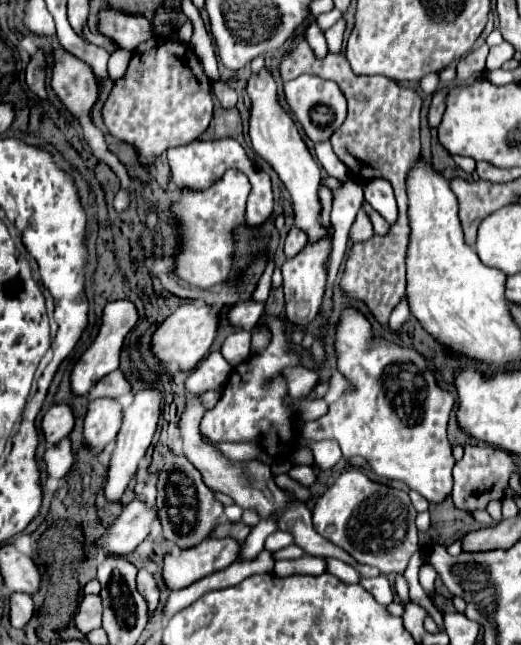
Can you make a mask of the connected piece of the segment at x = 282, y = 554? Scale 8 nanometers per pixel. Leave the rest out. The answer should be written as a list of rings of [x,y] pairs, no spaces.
[[[292,544],[284,549],[281,549],[273,553],[273,558],[275,561],[278,560],[292,560],[302,557],[304,551],[295,544]]]

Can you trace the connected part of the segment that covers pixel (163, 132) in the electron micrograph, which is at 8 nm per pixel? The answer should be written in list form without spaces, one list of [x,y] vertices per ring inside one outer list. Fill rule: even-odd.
[[[153,35],[147,43],[139,45],[133,51],[125,77],[117,79],[107,101],[103,103],[101,117],[109,133],[137,149],[139,163],[143,167],[151,167],[159,155],[163,155],[169,147],[187,145],[199,135],[205,133],[213,119],[213,95],[211,95],[211,79],[205,75],[199,57],[195,55],[193,47],[183,41],[175,41],[171,37]]]

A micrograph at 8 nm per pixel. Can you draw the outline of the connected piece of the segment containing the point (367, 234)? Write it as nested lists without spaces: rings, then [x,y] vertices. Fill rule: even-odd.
[[[359,209],[357,219],[355,219],[355,223],[351,225],[351,231],[349,231],[349,239],[351,241],[367,241],[367,239],[371,239],[373,233],[375,231],[373,231],[369,215],[363,209]]]

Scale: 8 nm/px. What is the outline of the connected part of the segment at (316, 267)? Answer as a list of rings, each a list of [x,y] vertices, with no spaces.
[[[319,241],[313,245],[307,245],[299,255],[293,259],[287,259],[281,267],[283,273],[283,291],[285,291],[285,311],[287,319],[295,325],[309,325],[321,307],[323,301],[323,291],[325,291],[325,281],[327,281],[327,255],[331,251],[329,241]]]

